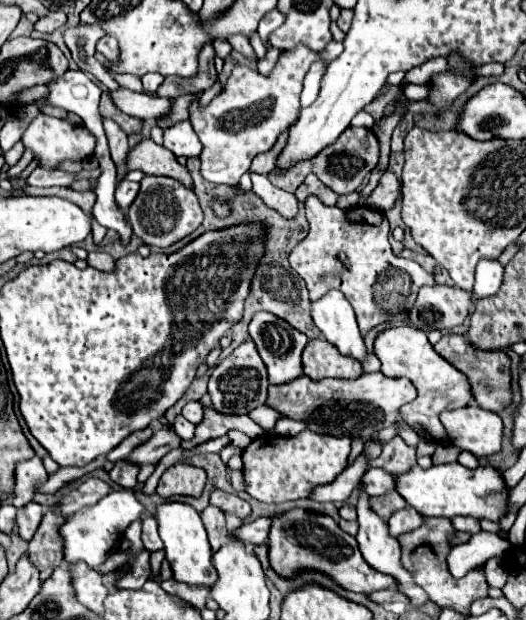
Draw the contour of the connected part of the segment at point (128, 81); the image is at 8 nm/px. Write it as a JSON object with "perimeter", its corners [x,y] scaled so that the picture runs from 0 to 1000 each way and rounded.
{"perimeter":[[[211,116],[207,119],[234,139],[234,142],[245,142],[245,145],[257,145],[257,148],[272,148],[272,139],[268,139],[268,129],[260,123],[249,123],[249,119],[226,119],[226,116]]]}

